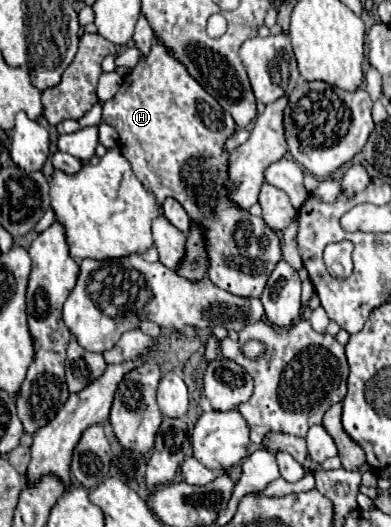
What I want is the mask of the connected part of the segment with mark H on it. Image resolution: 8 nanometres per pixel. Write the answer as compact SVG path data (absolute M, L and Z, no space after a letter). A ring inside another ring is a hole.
M154 37L150 53L142 57L138 65L124 77L118 93L102 105L102 123L108 123L118 131L122 155L130 161L130 167L140 183L154 193L156 203L162 205L164 199L172 195L186 209L192 221L198 221L206 227L210 281L238 297L260 297L270 273L282 259L282 253L280 239L264 223L264 219L252 217L248 211L240 211L240 207L232 205L228 199L224 187L224 179L228 177L228 151L224 149L224 141L236 131L236 123L232 115L228 115L220 103L206 93L206 89L194 77L190 77L186 67L170 53L166 45L160 43L158 37Z

